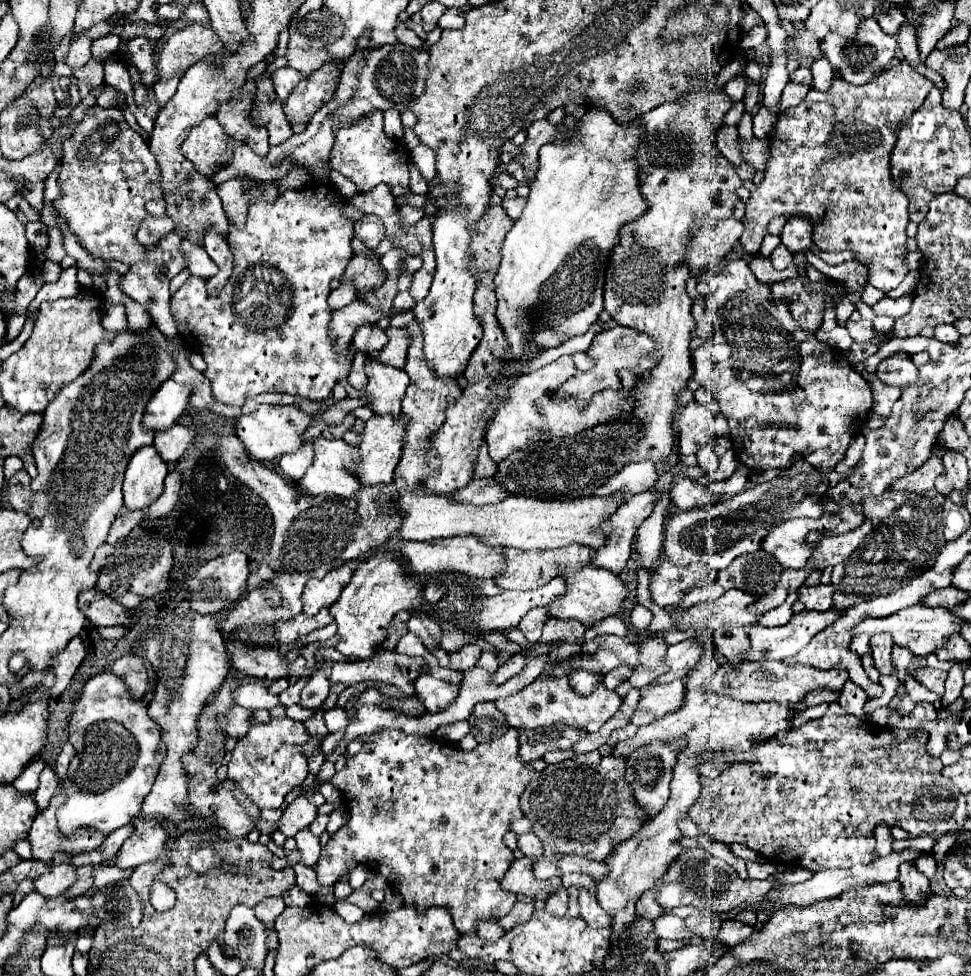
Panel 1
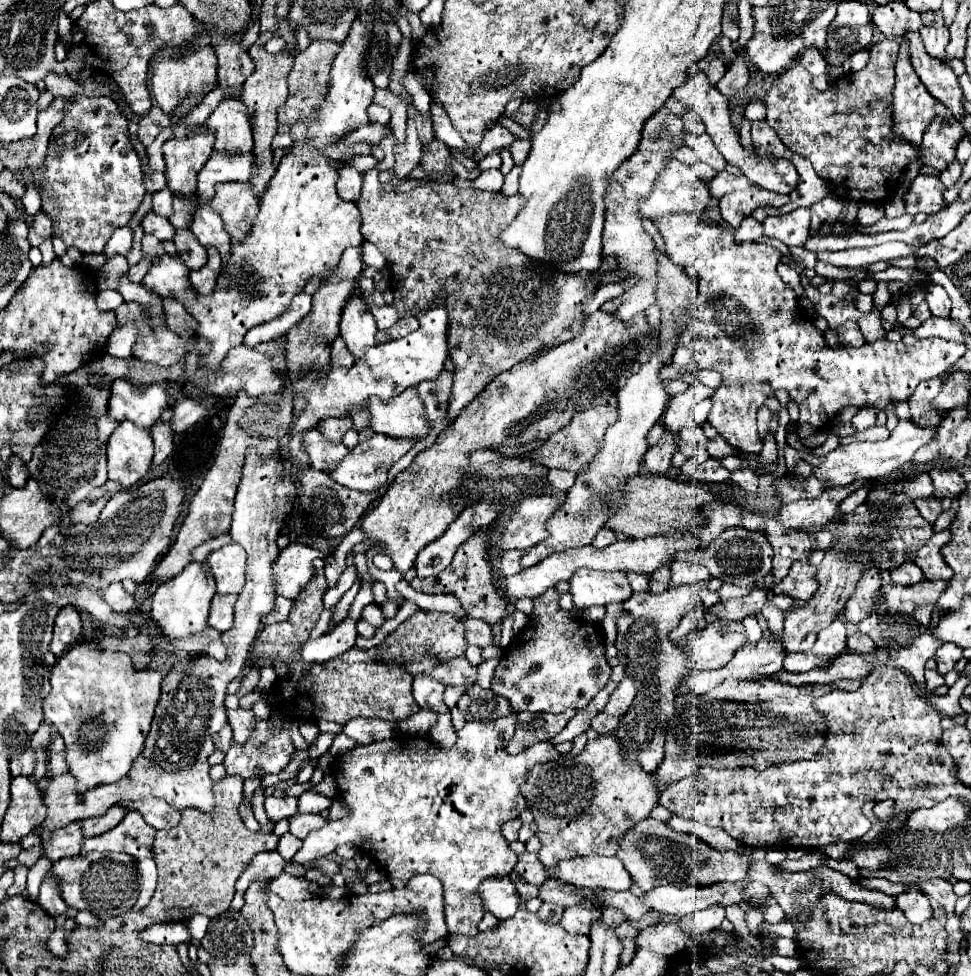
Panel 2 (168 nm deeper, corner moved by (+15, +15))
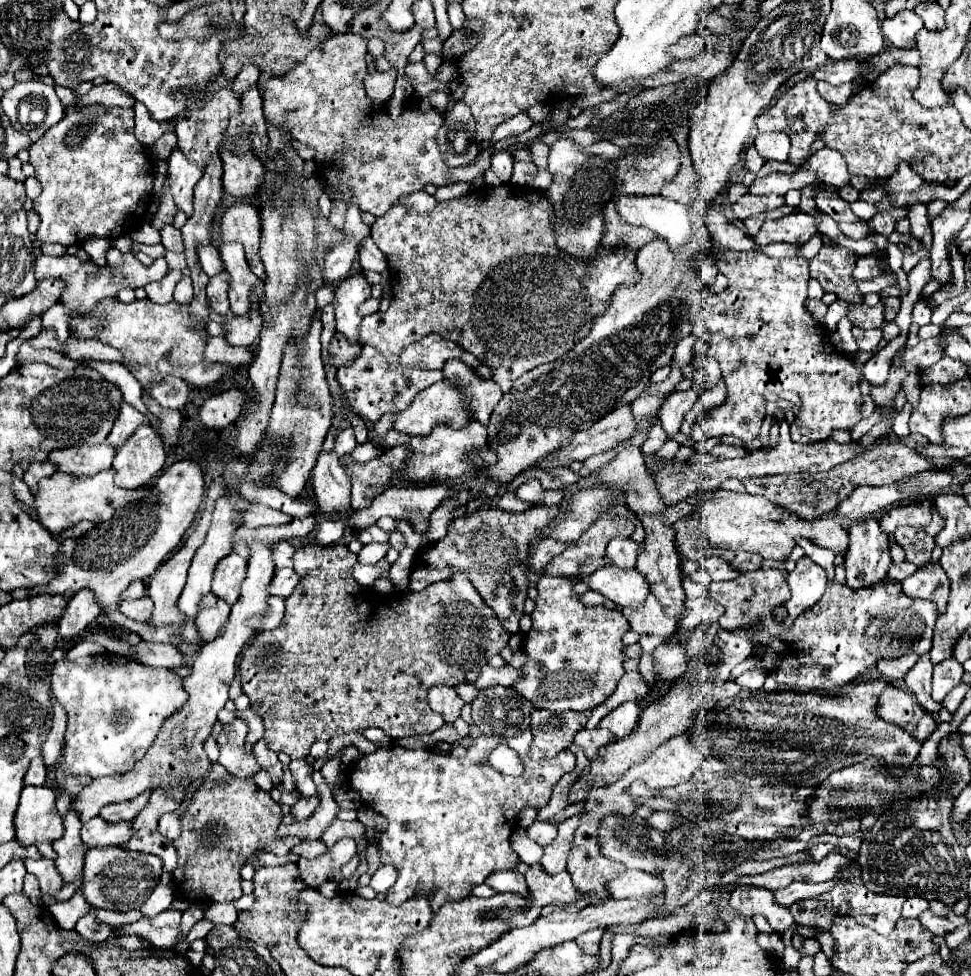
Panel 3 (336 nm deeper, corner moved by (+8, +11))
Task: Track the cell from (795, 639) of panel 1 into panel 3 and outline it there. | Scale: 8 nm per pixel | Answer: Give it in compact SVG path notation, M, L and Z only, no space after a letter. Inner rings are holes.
M681 643L659 645L659 649L653 651L653 659L655 659L655 675L667 681L681 677L689 669L687 649Z

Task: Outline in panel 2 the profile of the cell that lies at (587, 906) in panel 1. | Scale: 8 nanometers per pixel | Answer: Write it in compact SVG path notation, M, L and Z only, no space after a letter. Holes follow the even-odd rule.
M574 905L574 907L568 907L564 911L564 917L562 917L560 925L572 935L590 935L592 925L600 917L602 917L600 909L586 909L582 905Z

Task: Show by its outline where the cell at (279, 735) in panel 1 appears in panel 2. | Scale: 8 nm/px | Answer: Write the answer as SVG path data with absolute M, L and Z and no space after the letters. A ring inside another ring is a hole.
M258 721L252 741L244 745L230 741L230 749L224 755L226 775L240 775L242 779L248 779L256 775L264 777L268 773L278 773L290 763L292 753L294 745L286 727L282 727L278 735L272 735L270 721Z

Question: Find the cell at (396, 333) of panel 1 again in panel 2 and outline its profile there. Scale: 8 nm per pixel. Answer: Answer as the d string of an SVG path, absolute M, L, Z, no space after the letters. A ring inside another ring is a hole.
M404 317L404 319L400 319L396 325L392 325L390 329L378 331L378 333L376 333L376 341L378 341L378 343L388 343L388 341L406 337L408 333L412 333L412 331L416 331L416 329L418 329L418 319L416 319L416 317Z

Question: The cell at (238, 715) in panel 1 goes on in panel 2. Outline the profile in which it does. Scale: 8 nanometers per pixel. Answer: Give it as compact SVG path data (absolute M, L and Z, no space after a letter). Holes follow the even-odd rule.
M244 709L228 711L228 723L232 725L234 741L236 743L250 741L252 731L254 731L254 725L256 725L256 719L254 719L254 713L252 711L244 711Z

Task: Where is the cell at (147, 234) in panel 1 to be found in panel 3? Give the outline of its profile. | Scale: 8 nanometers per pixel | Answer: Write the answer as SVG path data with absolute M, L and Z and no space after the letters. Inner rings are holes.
M165 225L161 229L161 243L165 249L171 249L171 251L183 251L183 237L181 237L181 231L175 229L173 225Z

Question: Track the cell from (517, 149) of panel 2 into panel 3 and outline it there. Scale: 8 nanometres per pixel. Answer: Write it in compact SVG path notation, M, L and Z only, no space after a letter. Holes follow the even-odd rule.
M533 141L531 147L531 159L539 169L547 169L547 155L549 155L549 145L545 145L543 141Z

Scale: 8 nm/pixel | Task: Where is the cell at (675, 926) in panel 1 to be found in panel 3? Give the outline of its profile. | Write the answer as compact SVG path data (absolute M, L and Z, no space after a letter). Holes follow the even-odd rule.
M531 865L529 871L525 873L525 879L527 879L527 885L529 885L529 891L533 897L533 905L525 915L511 917L507 921L507 931L533 925L540 917L543 907L551 905L551 903L569 905L569 903L587 899L591 905L597 905L597 903L605 901L605 897L599 897L597 893L583 893L583 891L575 889L567 871L557 873L557 875L547 875L541 869L541 865Z

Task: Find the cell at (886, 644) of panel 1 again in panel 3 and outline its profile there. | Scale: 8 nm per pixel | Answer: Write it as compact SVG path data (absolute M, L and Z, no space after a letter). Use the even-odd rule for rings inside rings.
M867 517L849 529L847 559L847 587L859 591L865 587L865 579L875 583L887 577L891 565L889 537L881 531L877 519Z

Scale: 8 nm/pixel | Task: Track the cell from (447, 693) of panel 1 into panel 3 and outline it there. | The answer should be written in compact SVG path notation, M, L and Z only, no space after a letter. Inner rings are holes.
M439 685L431 687L427 693L427 701L435 713L439 713L447 723L453 723L459 717L459 711L463 707L461 697L455 693L453 687Z

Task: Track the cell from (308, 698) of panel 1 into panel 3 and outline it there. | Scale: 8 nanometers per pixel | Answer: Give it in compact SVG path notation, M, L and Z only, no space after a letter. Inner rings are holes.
M389 542L365 545L357 554L358 560L360 562L378 562L385 557L390 547Z

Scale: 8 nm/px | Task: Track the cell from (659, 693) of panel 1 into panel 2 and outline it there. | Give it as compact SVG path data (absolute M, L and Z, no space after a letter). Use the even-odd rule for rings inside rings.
M624 679L624 681L616 687L616 691L612 693L608 705L604 707L604 713L606 713L606 715L612 715L612 717L622 717L622 715L628 711L628 707L630 707L630 703L632 703L634 697L636 697L636 687L634 687L634 683L632 683L630 679Z

